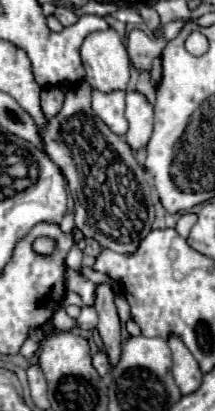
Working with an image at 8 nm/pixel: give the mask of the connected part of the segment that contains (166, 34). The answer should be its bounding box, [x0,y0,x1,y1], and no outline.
[128,20,188,70]

